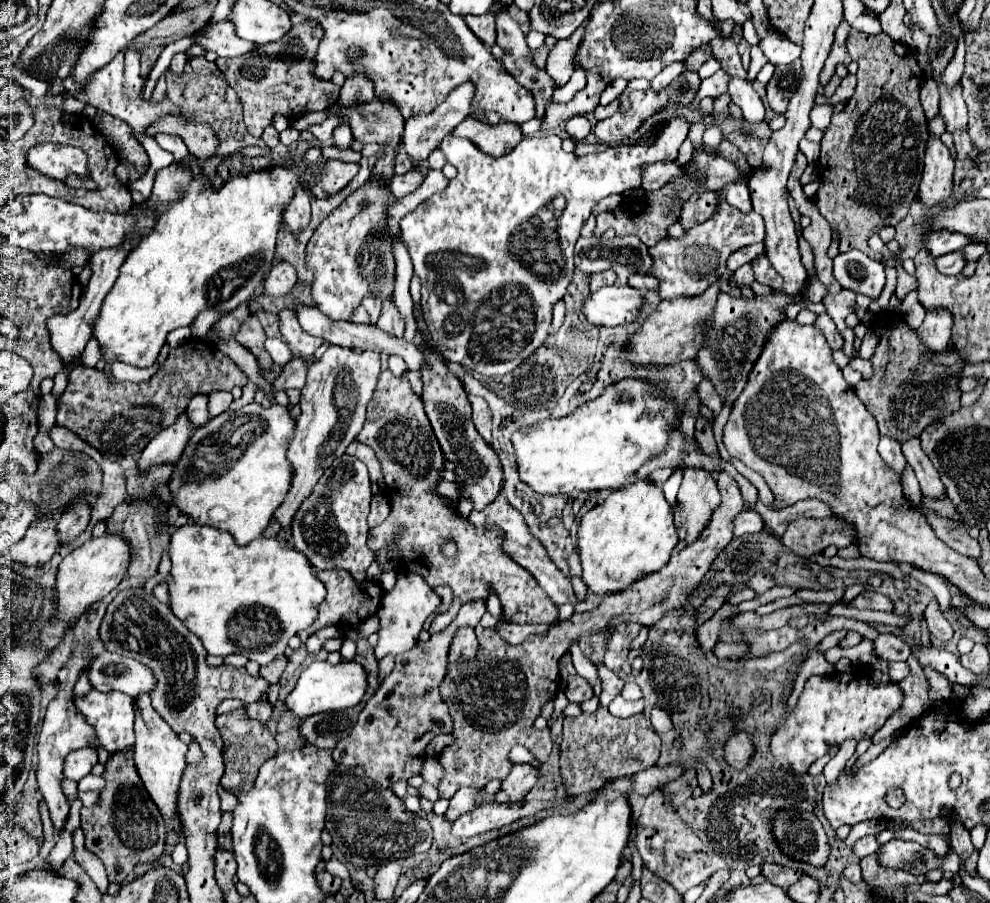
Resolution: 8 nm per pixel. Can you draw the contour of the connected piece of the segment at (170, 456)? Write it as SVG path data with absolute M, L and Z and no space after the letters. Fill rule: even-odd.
M182 413L174 425L164 429L164 433L158 433L142 451L142 457L138 459L140 467L150 467L156 463L174 463L184 453L184 447L188 445L188 437L194 433L194 423L186 413Z

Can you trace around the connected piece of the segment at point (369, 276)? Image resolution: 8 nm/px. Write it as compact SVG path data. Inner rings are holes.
M370 179L360 189L356 189L338 209L330 213L330 217L316 229L314 237L306 247L306 269L314 273L312 283L312 299L314 307L320 309L330 319L350 319L352 313L360 307L362 299L370 293L378 299L392 299L394 297L394 237L388 225L388 211L396 199L392 197L390 189L384 189L384 181Z

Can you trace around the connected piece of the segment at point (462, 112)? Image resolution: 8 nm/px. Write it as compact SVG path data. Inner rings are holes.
M464 81L432 113L428 113L428 115L414 115L414 117L410 117L406 121L404 135L402 135L402 143L404 143L404 151L412 157L414 163L426 159L428 153L438 147L440 139L444 139L446 133L450 133L460 121L464 121L468 117L470 107L472 107L474 93L476 93L476 85L472 85L472 81Z

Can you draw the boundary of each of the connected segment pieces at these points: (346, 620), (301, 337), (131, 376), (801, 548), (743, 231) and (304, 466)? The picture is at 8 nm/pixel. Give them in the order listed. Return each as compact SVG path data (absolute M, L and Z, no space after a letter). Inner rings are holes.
M328 569L328 571L320 571L318 573L320 581L324 581L326 589L328 589L328 595L324 599L324 603L320 605L320 615L316 619L316 623L312 627L308 627L306 631L300 631L298 637L302 641L306 641L312 633L316 633L318 629L322 627L330 627L330 625L336 625L336 627L348 627L348 625L360 625L366 621L366 617L374 615L380 607L380 601L384 599L384 589L380 587L380 583L376 581L356 581L348 571L344 569Z
M294 309L280 311L280 333L298 357L308 357L322 345L320 337L312 337L310 333L304 333L304 329L300 329Z
M156 361L153 366L148 368L133 368L132 366L128 364L118 363L116 365L116 371L115 371L115 363L112 364L112 374L115 377L117 381L130 381L133 383L141 383L142 381L147 381L156 373L156 371L159 369L159 364ZM124 365L124 371L122 370L122 367Z
M840 518L796 519L781 539L796 555L808 559L814 553L822 553L828 545L848 547L854 543L854 533L851 524Z
M722 199L720 209L714 213L714 217L710 217L702 225L688 229L686 237L664 239L650 249L650 255L654 259L650 275L660 279L658 291L662 299L672 299L680 295L700 295L704 293L704 289L708 289L716 279L720 279L726 273L726 259L730 253L734 253L740 247L762 241L764 219L754 211L740 213Z
M344 347L328 349L322 359L310 365L306 385L302 387L302 413L298 415L296 425L298 433L294 435L288 447L288 461L292 463L296 475L290 493L274 513L274 517L284 527L290 525L300 503L312 493L312 487L322 477L324 469L328 469L336 457L346 453L346 447L356 439L356 435L364 427L366 405L372 399L380 372L380 353L364 351L358 355L352 349Z

